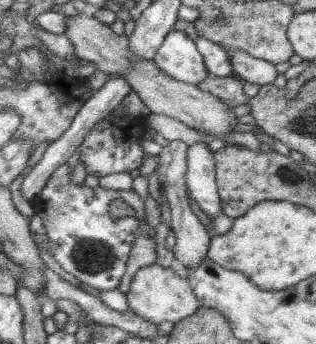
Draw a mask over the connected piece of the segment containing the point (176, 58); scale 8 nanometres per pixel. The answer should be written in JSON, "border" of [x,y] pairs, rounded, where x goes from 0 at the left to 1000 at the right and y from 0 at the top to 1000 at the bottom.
{"border":[[[557,84],[525,99],[484,174],[506,203],[576,238],[620,247],[658,221],[620,125],[589,96]]]}

